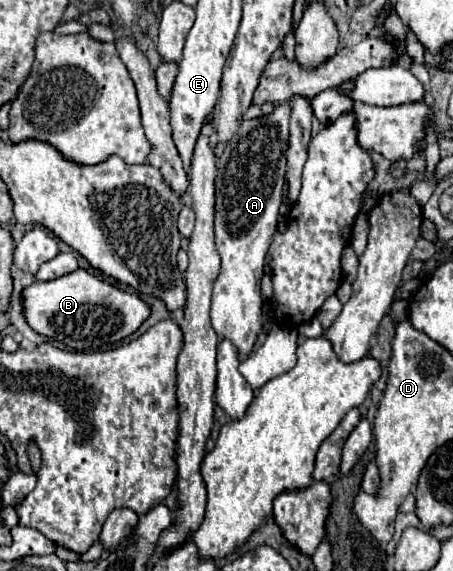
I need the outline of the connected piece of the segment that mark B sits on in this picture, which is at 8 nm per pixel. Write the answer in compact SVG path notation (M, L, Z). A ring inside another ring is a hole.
M88 270L70 272L58 280L36 282L22 292L26 322L42 336L60 340L72 350L98 352L140 328L152 308L138 296L98 278Z

